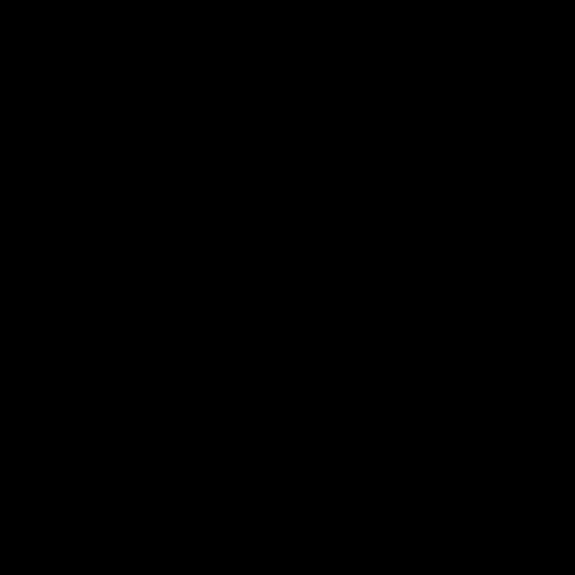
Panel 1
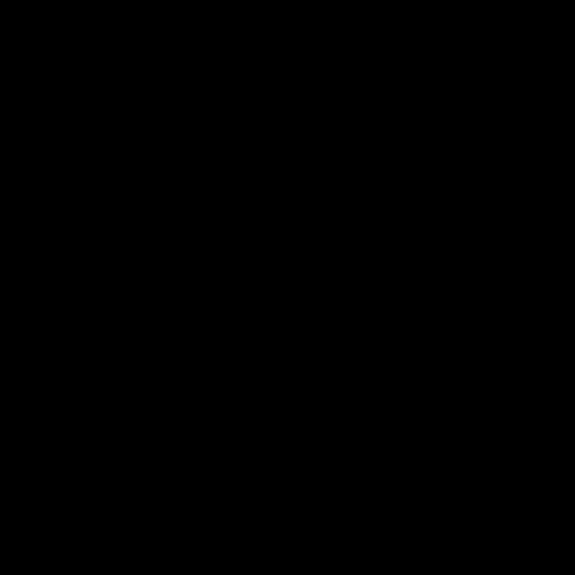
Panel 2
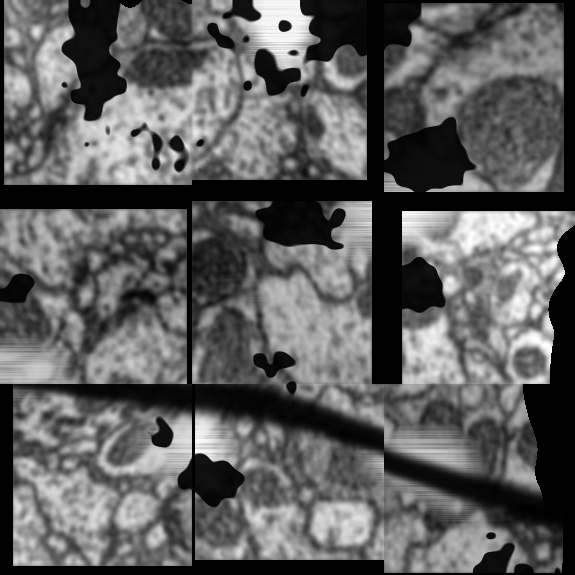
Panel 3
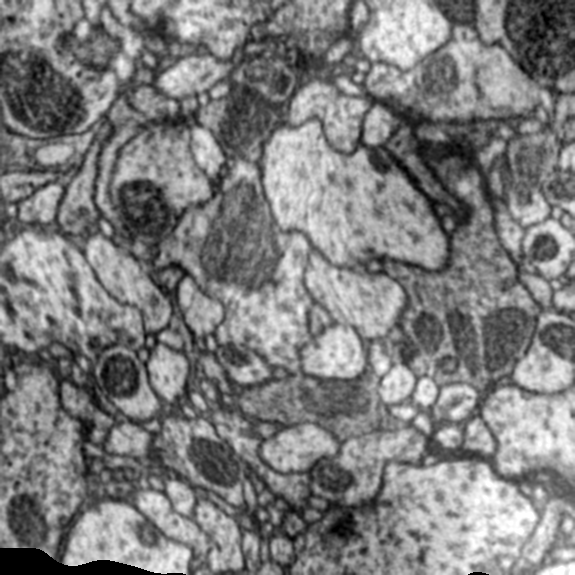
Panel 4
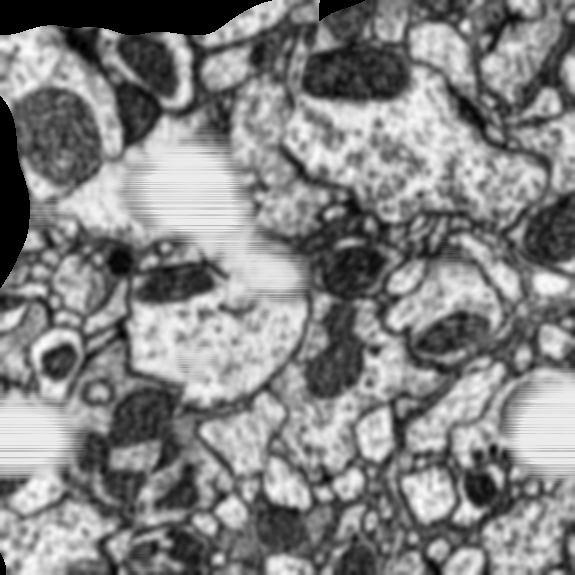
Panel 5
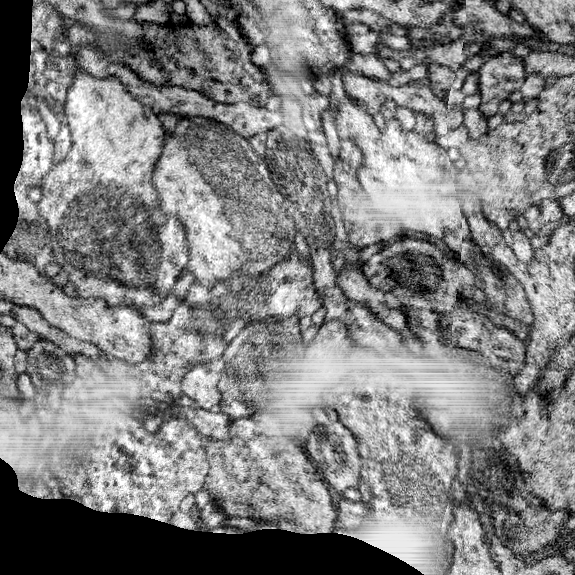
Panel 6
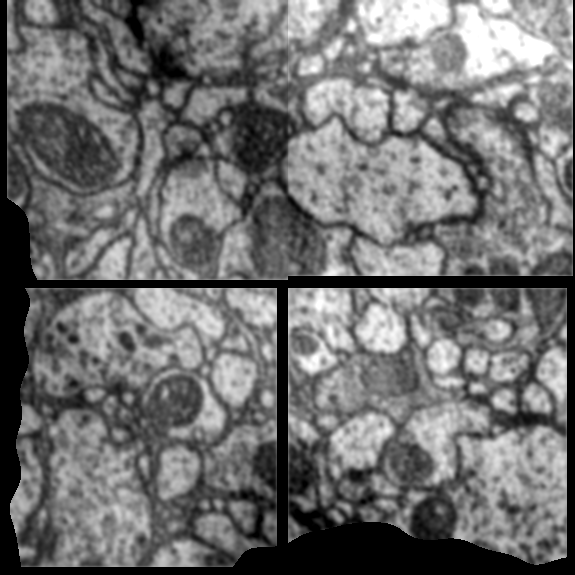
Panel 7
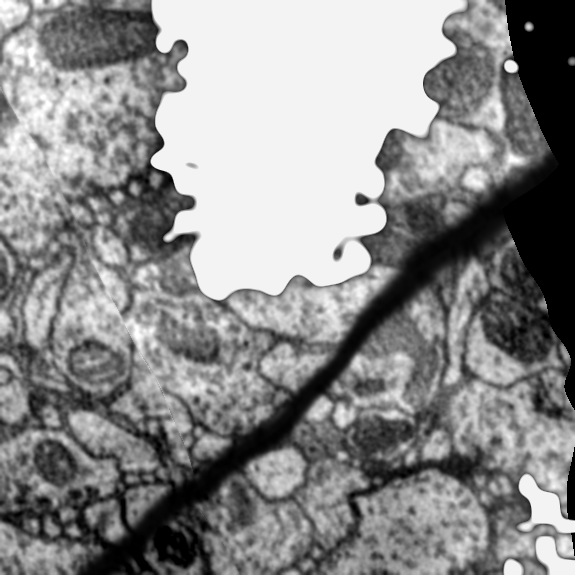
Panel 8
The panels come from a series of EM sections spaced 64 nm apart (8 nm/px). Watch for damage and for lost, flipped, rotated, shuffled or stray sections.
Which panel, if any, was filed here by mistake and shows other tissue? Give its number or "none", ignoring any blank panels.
6

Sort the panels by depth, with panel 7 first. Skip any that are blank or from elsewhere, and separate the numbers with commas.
7, 4, 3, 5, 8

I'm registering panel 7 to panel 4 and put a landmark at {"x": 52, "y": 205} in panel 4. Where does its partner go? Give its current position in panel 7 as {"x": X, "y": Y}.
{"x": 121, "y": 266}

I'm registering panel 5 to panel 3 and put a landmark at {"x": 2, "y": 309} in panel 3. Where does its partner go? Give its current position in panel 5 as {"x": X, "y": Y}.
{"x": 562, "y": 227}

